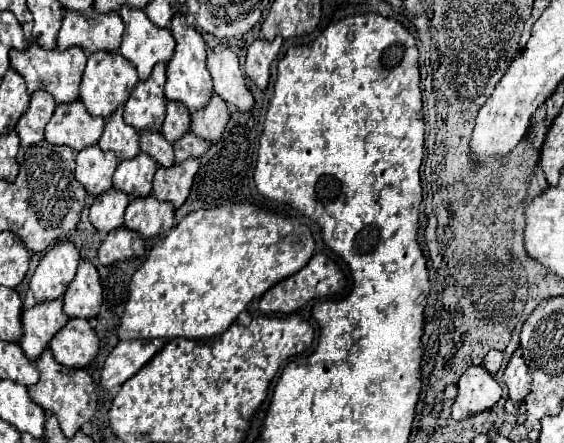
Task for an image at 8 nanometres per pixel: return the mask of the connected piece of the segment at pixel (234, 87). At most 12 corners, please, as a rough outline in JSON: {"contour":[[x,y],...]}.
{"contour":[[217,46],[207,56],[213,90],[237,110],[253,106],[237,54]]}

